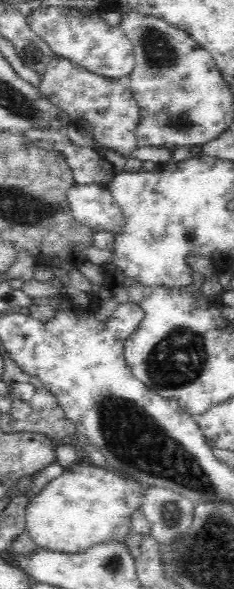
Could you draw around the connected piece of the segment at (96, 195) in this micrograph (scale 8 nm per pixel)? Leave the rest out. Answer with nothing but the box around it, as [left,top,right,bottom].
[67,182,123,234]

